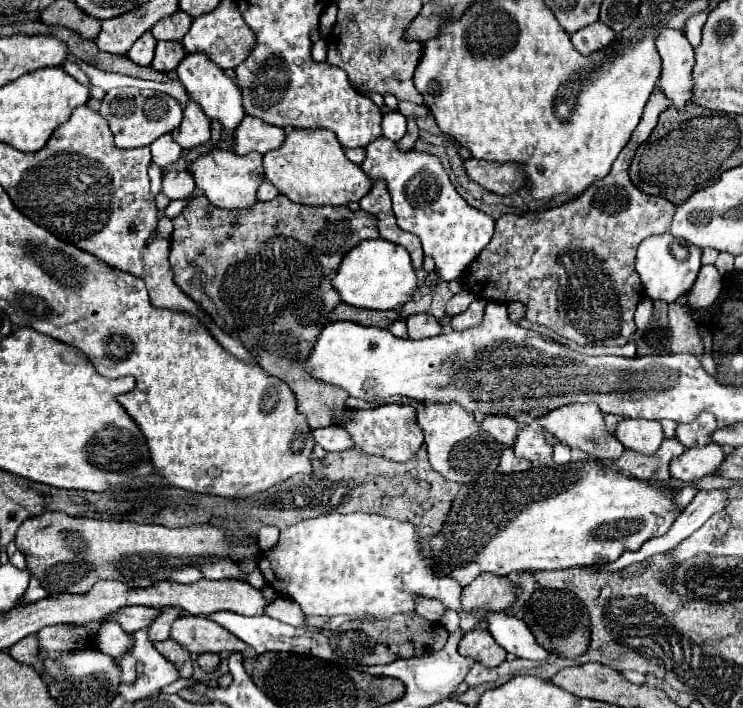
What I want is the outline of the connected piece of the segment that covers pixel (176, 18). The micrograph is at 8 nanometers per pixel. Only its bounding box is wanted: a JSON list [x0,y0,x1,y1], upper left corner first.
[150,12,192,42]

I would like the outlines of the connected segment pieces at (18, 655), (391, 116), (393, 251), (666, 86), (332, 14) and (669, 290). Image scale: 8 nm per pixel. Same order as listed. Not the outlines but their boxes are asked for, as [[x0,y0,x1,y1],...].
[[8,634,40,666],[382,112,406,142],[332,238,416,310],[656,28,694,110],[320,4,336,32],[636,234,700,302]]

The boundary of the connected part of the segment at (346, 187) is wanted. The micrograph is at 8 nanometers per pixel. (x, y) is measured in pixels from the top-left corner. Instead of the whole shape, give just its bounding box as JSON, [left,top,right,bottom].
[264,128,372,206]

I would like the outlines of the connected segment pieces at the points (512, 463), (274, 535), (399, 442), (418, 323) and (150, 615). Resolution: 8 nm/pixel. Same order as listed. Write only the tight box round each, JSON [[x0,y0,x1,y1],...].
[[498,448,532,474],[258,526,278,550],[336,404,424,462],[406,314,442,340],[110,606,162,634]]

